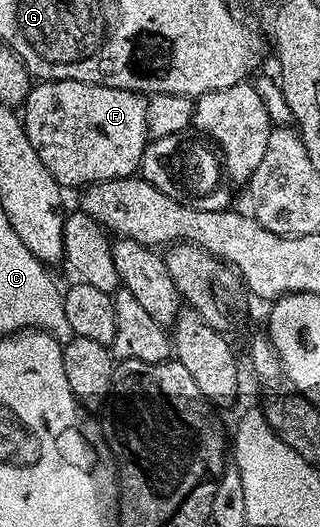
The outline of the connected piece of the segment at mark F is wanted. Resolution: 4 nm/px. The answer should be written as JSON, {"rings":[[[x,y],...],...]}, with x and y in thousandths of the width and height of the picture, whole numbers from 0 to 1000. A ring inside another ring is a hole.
{"rings":[[[131,152],[97,161],[75,195],[78,209],[81,216],[66,218],[66,228],[88,266],[100,281],[113,281],[125,304],[138,304],[138,319],[163,326],[184,353],[266,357],[284,345],[334,345],[353,338],[400,338],[434,328],[463,268],[463,213],[456,186],[422,171],[291,163],[238,152]]]}

